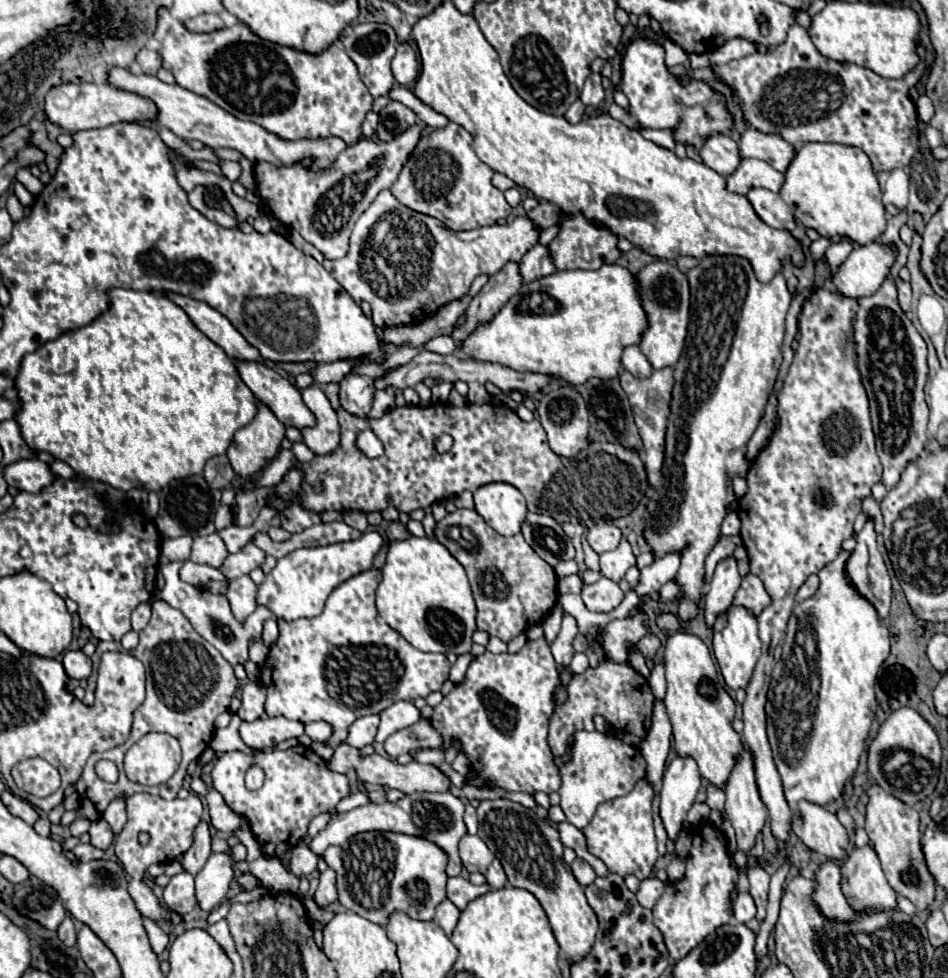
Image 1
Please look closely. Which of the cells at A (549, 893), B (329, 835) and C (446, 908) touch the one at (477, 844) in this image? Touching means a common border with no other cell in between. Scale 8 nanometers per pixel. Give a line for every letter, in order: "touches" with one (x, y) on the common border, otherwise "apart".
A: touches (486, 845)
B: touches (458, 850)
C: apart

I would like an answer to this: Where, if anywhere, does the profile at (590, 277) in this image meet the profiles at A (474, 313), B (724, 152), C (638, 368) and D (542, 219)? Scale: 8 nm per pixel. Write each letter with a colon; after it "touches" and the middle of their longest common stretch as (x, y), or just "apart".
A: touches (490, 320)
B: apart
C: touches (622, 353)
D: apart

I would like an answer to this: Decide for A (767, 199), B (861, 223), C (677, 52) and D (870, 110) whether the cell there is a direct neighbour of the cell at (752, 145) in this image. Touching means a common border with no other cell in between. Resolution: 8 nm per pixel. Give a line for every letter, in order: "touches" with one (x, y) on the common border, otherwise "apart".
A: apart
B: touches (791, 159)
C: apart
D: touches (774, 134)

